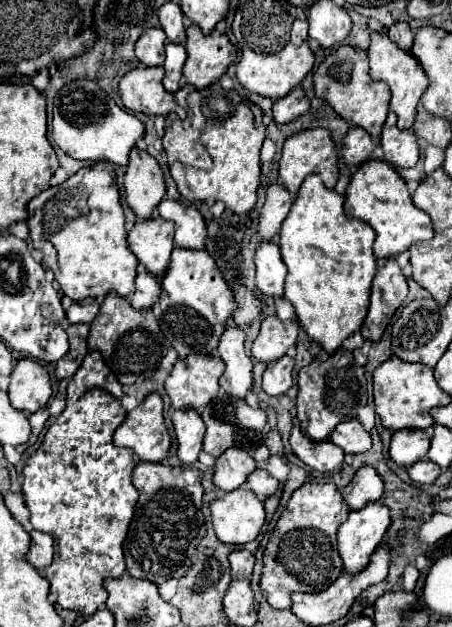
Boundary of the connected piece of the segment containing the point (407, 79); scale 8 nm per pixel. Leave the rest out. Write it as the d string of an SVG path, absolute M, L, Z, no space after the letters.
M379 32L371 34L371 46L367 52L369 52L369 64L371 64L371 70L369 70L371 78L383 80L389 84L389 88L391 88L389 108L399 116L397 126L401 130L409 130L413 126L413 120L415 120L415 108L419 104L419 98L429 84L421 64L415 60L415 56L411 56L409 52L405 52L397 44L393 44L387 34L379 34Z

